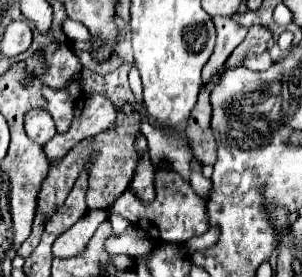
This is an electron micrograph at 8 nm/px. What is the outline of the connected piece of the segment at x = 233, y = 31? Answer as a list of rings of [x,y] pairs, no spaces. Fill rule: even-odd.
[[[213,18],[215,28],[217,28],[217,44],[215,50],[207,62],[207,70],[203,70],[203,84],[211,80],[215,70],[223,66],[223,62],[229,58],[229,54],[245,40],[247,28],[237,24],[233,18]]]

